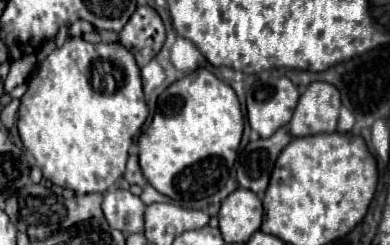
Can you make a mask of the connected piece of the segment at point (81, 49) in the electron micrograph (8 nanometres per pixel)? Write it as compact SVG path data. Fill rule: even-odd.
M71 37L63 47L55 49L31 75L29 89L21 97L19 135L23 147L33 155L43 177L51 183L75 193L105 193L125 171L127 151L140 133L149 111L143 99L139 67L129 51L119 43L87 43L81 37Z

